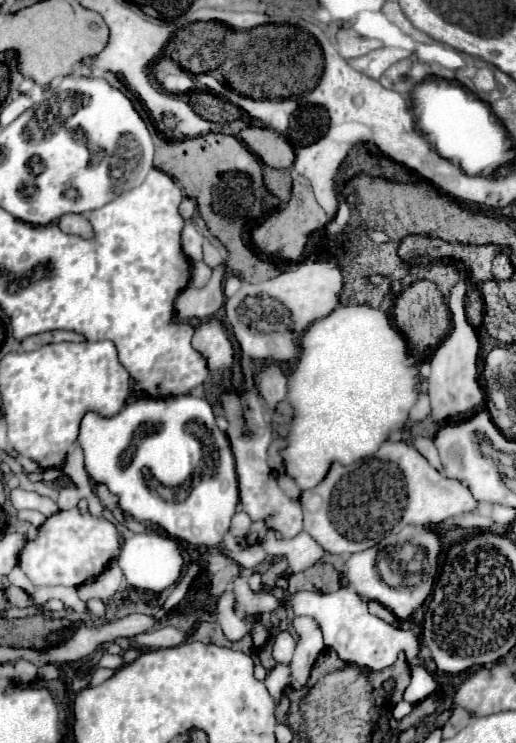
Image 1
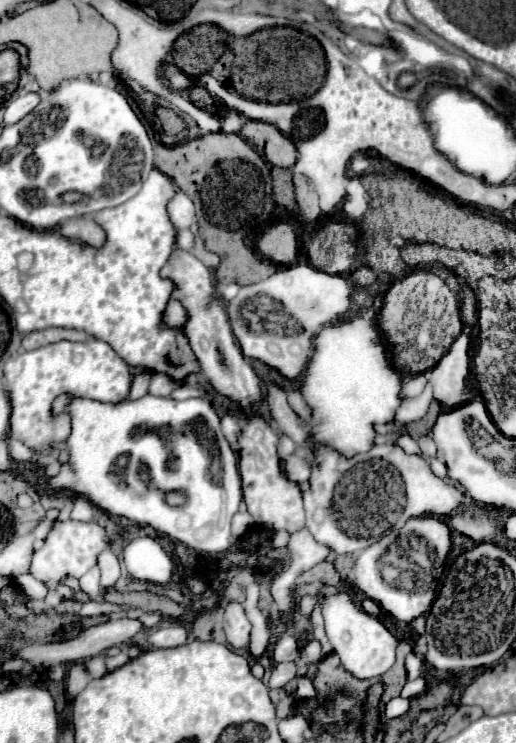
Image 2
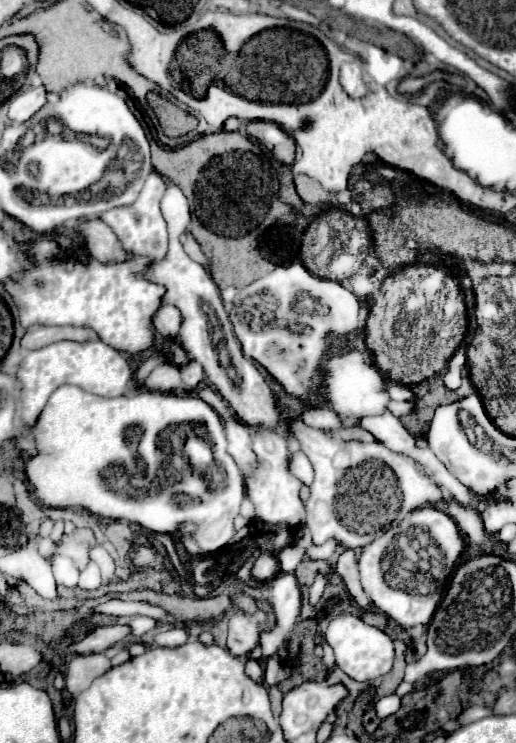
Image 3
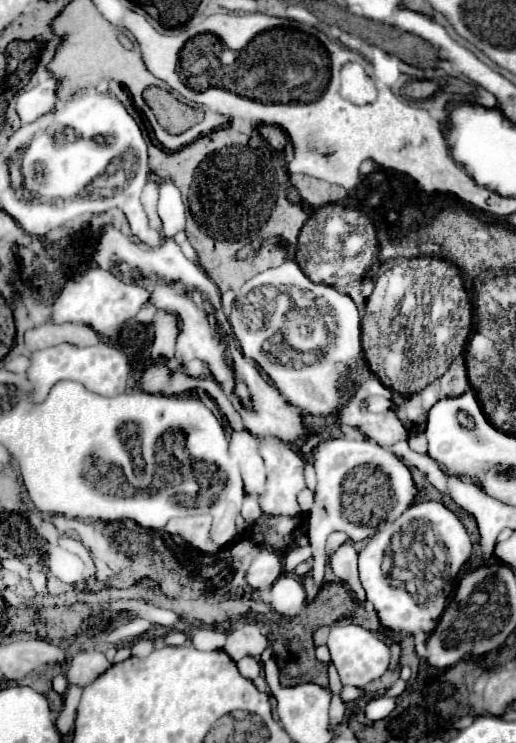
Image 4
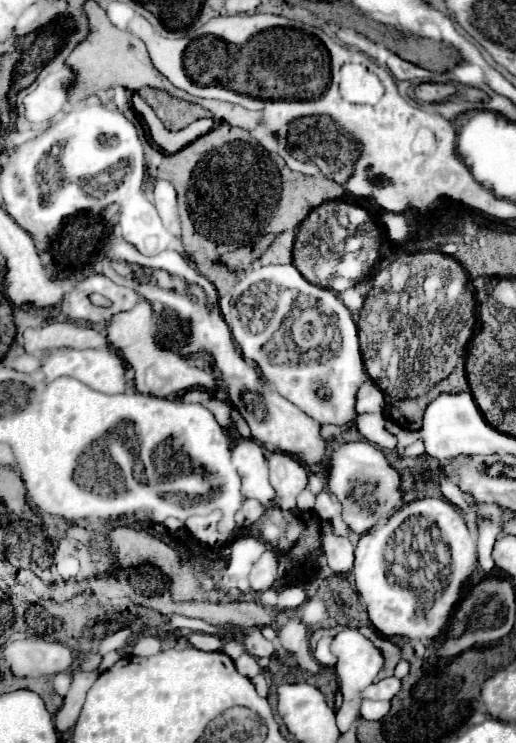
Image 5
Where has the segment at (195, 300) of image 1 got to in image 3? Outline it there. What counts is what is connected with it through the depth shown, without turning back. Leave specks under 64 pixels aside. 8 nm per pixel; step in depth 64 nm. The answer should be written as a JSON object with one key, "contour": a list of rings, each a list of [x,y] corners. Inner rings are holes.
{"contour":[[[166,304],[158,310],[158,314],[154,316],[154,328],[158,330],[158,334],[162,338],[176,338],[178,330],[182,324],[182,314],[176,306]]]}

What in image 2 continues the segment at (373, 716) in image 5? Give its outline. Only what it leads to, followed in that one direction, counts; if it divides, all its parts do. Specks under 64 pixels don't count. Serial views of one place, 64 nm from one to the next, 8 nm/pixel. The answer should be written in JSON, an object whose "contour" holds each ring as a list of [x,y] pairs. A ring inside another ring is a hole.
{"contour":[[[394,698],[394,700],[390,700],[390,702],[386,704],[384,714],[386,714],[386,718],[398,718],[398,716],[404,716],[408,710],[410,710],[410,702],[408,702],[408,700],[404,700],[404,698]]]}

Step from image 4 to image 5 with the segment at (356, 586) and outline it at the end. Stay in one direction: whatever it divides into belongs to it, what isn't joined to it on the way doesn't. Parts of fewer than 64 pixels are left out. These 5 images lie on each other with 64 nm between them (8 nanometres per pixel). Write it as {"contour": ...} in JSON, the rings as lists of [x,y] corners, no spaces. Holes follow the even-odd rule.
{"contour":[[[328,530],[322,546],[324,546],[328,566],[334,570],[334,574],[350,576],[354,568],[354,546],[350,544],[350,540],[336,538],[332,530]]]}

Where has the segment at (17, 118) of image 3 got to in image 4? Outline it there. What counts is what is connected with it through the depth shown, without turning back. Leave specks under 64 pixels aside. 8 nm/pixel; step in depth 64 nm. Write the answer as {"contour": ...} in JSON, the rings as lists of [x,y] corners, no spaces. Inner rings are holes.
{"contour":[[[48,72],[42,74],[44,76],[36,86],[22,90],[16,98],[16,114],[22,122],[34,122],[38,116],[46,114],[56,106],[58,82],[54,82],[54,78]]]}

